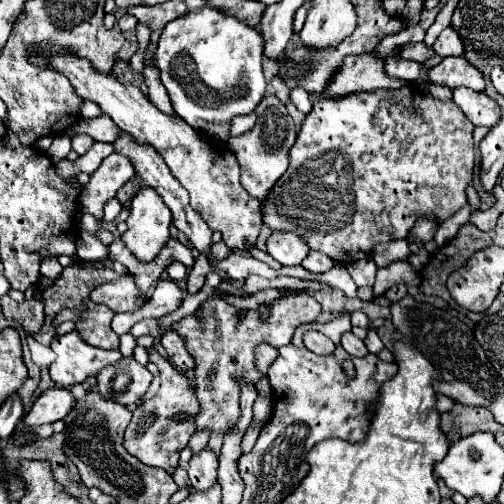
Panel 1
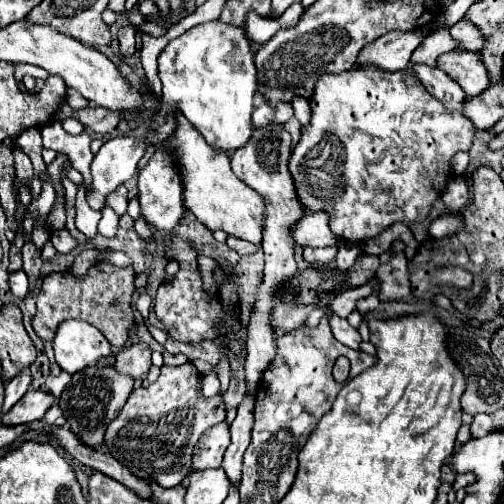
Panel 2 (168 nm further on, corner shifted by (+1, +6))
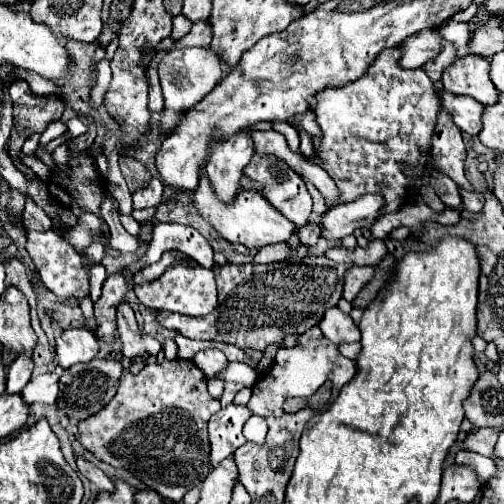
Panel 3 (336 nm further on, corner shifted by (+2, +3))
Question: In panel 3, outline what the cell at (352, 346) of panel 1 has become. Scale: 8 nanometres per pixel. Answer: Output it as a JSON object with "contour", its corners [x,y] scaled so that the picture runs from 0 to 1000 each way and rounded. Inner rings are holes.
{"contour":[[[659,609],[643,621],[639,637],[631,641],[643,669],[667,685],[675,681],[702,681],[714,677],[714,653],[698,637],[694,625],[683,625],[671,609]]]}

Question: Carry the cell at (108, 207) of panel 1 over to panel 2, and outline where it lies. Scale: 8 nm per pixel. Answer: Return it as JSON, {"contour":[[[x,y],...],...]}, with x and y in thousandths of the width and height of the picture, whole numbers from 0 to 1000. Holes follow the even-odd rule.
{"contour":[[[208,409],[200,417],[200,425],[204,425],[204,433],[196,440],[196,464],[212,468],[212,472],[224,472],[232,464],[232,452],[236,452],[236,429],[216,409]]]}

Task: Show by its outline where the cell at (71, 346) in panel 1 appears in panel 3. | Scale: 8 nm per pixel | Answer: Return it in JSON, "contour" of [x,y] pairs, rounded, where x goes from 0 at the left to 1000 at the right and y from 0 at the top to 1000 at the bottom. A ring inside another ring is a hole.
{"contour":[[[127,653],[111,669],[111,712],[123,732],[175,720],[194,704],[194,677],[179,653]]]}

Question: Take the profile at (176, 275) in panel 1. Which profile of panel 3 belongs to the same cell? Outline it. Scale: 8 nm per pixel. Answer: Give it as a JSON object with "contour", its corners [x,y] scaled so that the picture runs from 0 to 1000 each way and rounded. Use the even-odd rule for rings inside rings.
{"contour":[[[349,526],[341,534],[329,534],[321,550],[298,562],[282,562],[266,569],[266,581],[274,597],[294,613],[321,613],[321,617],[349,617],[361,625],[413,625],[429,609],[429,558],[425,542],[417,534],[405,534],[405,546],[397,534],[377,534],[369,526]]]}

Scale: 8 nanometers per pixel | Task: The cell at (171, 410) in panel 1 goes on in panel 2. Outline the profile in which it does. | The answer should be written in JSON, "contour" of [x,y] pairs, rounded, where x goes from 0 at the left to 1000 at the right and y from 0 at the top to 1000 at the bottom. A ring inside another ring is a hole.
{"contour":[[[367,718],[363,726],[319,726],[319,742],[304,762],[264,770],[248,806],[232,821],[232,829],[212,841],[204,885],[232,917],[240,917],[272,948],[292,956],[312,956],[323,968],[343,968],[359,960],[383,937],[383,917],[379,917],[383,893],[399,861],[415,845],[438,833],[446,833],[442,790],[438,786],[407,790],[395,782],[395,738],[379,718]]]}

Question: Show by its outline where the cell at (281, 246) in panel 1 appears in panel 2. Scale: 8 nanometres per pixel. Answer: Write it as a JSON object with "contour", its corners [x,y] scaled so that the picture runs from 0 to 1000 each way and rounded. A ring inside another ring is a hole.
{"contour":[[[625,421],[625,425],[609,425],[605,433],[597,433],[597,440],[589,440],[589,448],[581,452],[581,476],[597,492],[673,484],[673,468],[665,468],[653,452],[649,421]]]}

